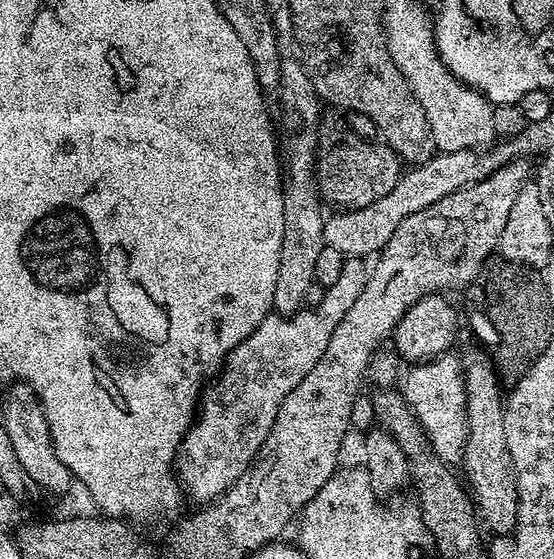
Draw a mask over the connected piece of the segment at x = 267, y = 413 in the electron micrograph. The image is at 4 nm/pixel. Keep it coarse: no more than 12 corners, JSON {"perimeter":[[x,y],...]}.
{"perimeter":[[370,273],[270,313],[203,387],[174,463],[211,504],[256,461]]}

